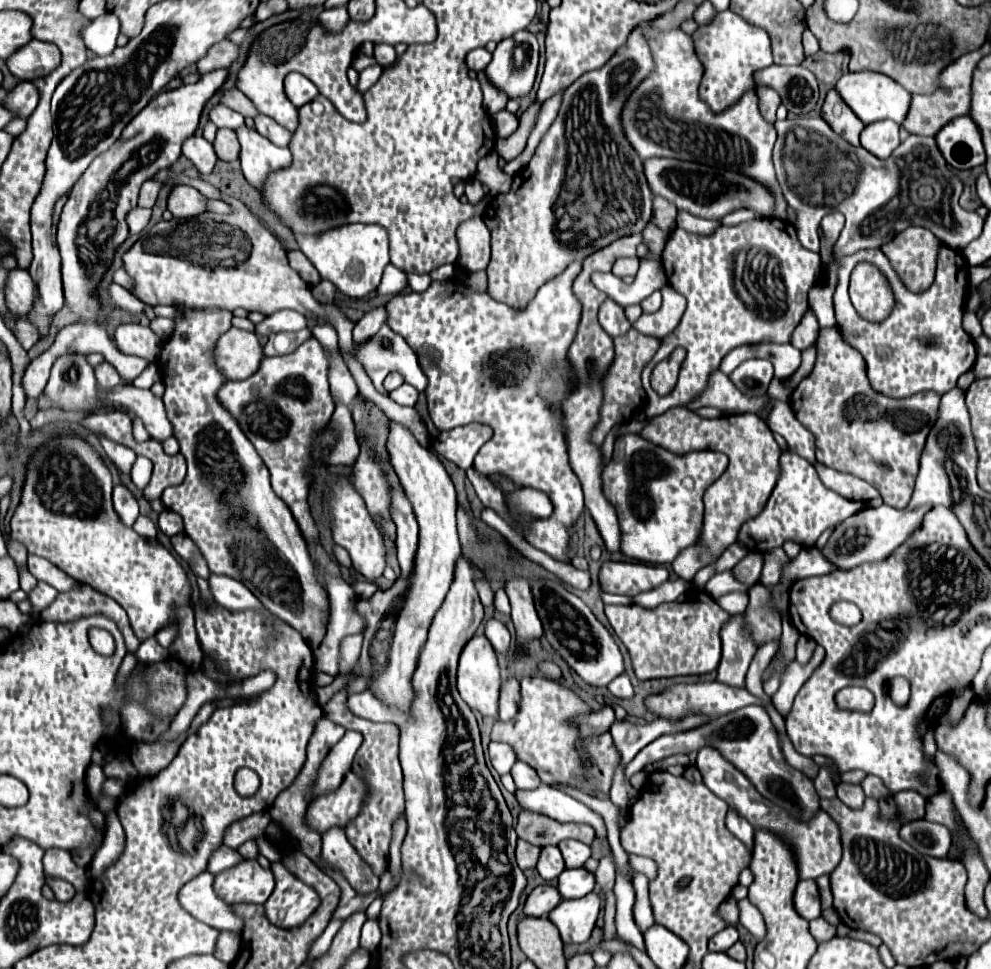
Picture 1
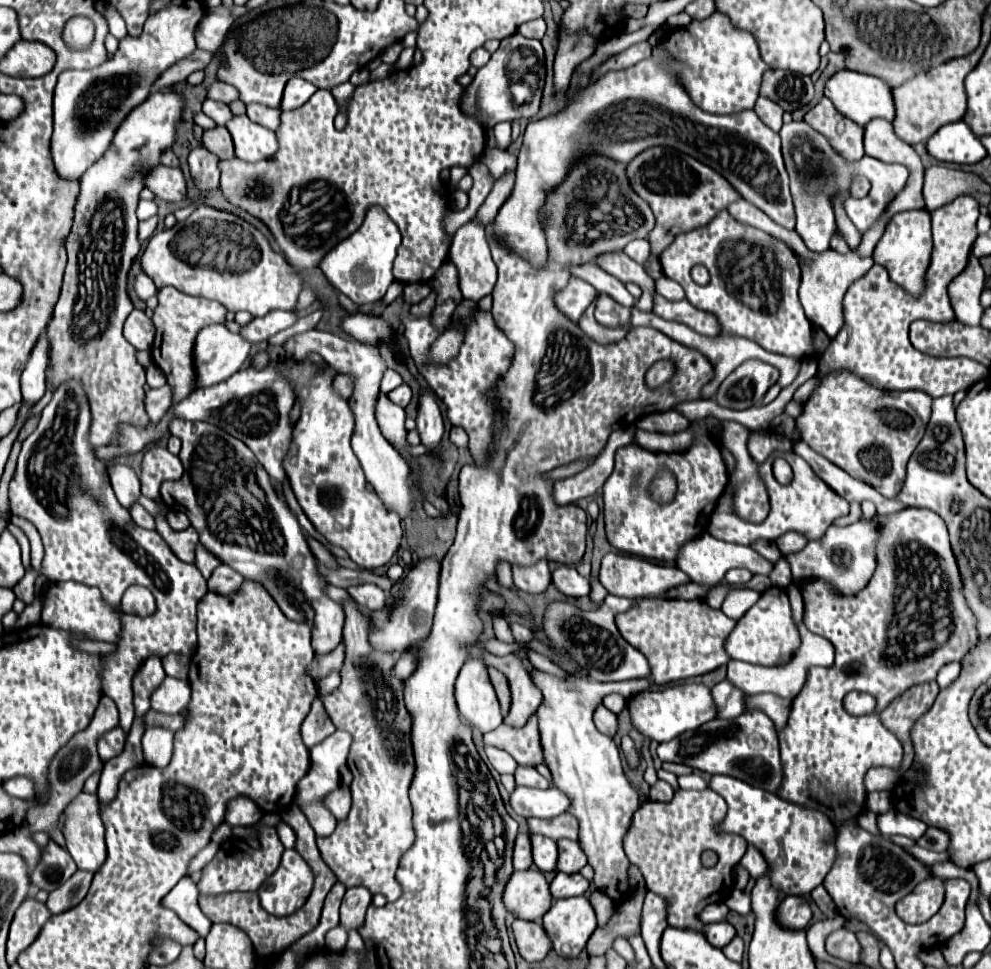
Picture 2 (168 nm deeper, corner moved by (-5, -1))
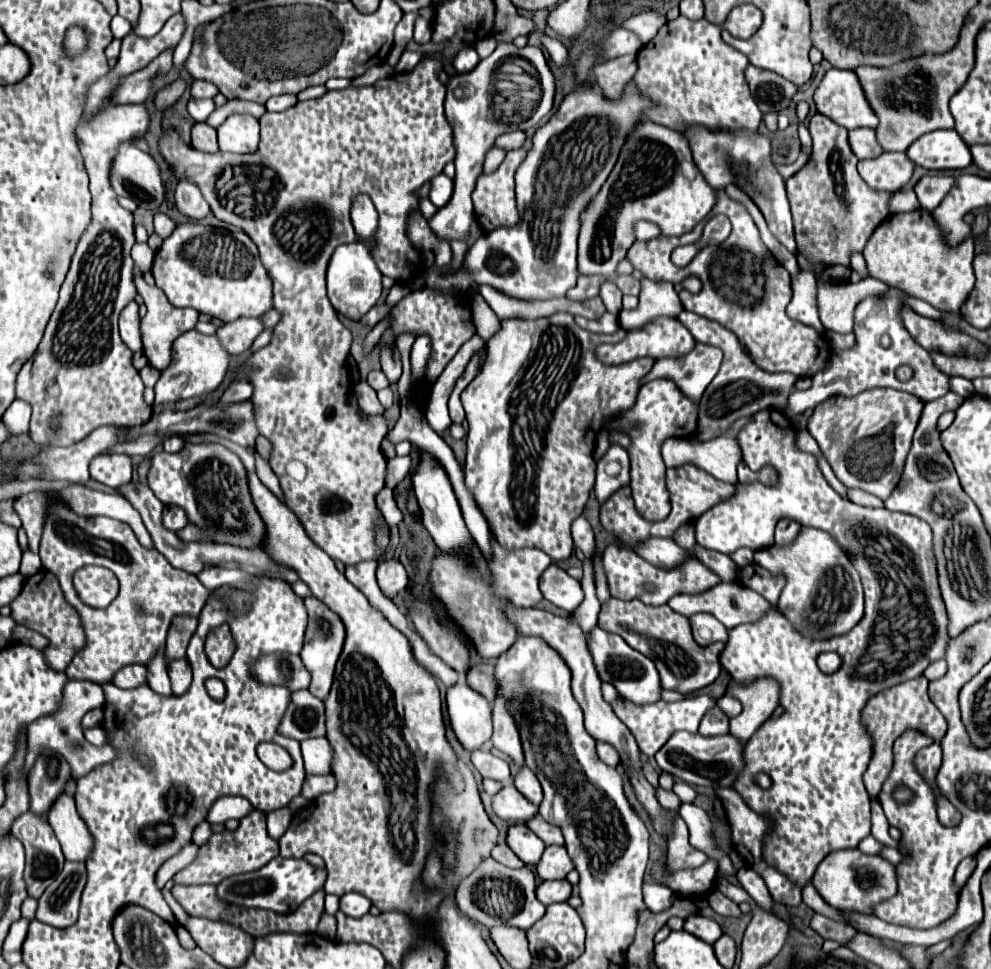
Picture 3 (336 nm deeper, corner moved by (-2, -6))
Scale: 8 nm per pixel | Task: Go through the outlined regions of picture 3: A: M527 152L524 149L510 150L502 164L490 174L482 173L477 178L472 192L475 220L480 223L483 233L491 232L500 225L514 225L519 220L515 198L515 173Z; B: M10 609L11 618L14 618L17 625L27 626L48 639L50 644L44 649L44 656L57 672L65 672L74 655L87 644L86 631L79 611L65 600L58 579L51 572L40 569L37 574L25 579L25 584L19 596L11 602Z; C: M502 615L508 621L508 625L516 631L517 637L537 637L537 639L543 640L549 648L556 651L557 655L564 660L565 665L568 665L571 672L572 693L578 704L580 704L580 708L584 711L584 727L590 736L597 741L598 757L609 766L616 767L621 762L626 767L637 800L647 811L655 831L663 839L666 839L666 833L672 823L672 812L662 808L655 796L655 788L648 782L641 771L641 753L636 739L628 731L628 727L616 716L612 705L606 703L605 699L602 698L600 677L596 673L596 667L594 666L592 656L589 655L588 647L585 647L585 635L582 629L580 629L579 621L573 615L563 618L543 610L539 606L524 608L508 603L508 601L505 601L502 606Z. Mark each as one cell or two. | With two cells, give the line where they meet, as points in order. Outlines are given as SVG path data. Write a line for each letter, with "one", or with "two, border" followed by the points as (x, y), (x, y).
A: one
B: one
C: two, border (597, 741), (607, 740), (611, 743), (621, 761)

